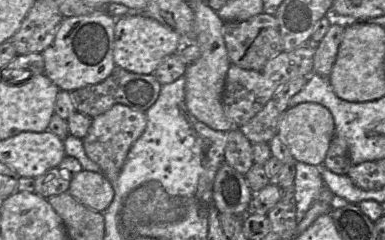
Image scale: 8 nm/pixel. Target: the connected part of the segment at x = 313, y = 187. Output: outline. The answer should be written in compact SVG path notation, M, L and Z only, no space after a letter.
M303 162L296 163L295 205L296 219L300 223L307 211L317 201L325 201L332 207L332 201L336 197L325 185L319 168Z

